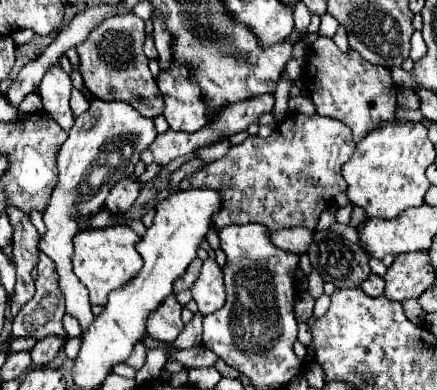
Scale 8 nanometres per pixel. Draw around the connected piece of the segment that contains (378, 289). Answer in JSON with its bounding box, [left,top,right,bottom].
[360,273,384,297]

